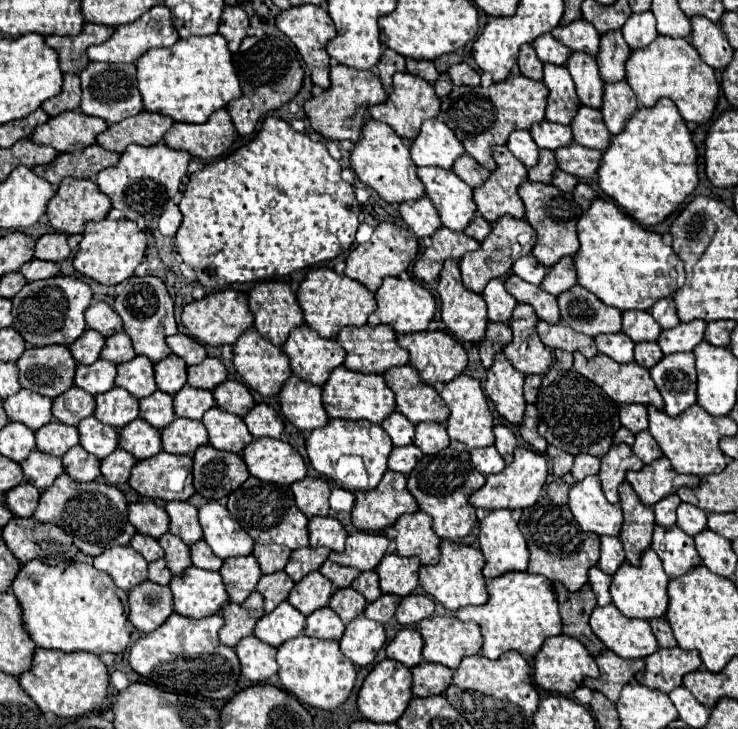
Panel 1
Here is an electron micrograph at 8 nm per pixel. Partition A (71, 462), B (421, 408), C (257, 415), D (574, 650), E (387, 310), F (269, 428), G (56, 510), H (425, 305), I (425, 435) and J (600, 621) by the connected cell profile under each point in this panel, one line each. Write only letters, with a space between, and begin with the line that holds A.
A
B
C F
D
E H
G
I
J

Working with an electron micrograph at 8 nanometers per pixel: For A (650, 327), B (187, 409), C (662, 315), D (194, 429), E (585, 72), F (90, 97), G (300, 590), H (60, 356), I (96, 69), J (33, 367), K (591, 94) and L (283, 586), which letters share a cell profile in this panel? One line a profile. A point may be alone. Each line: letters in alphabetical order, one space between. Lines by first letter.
A
B
C
D
E K
F I
G
H J
L

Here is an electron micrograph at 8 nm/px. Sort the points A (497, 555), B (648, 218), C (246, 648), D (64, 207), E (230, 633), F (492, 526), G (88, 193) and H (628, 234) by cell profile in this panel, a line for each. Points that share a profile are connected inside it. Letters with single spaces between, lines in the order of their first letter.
A F
B
C
D G
E
H

